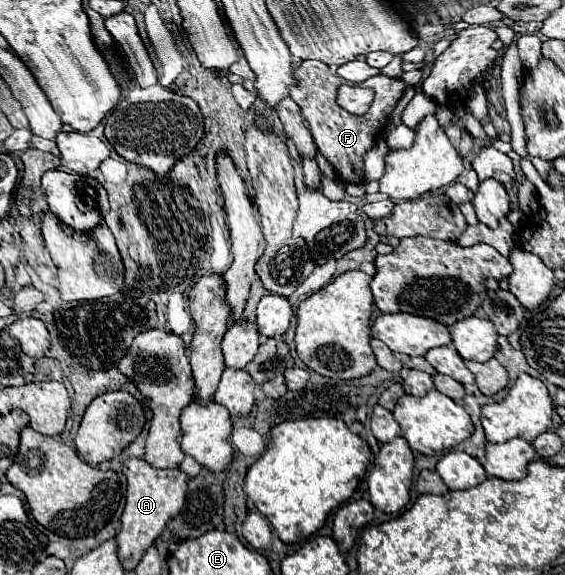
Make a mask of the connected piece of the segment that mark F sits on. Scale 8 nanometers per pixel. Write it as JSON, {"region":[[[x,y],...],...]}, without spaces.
{"region":[[[304,60],[294,70],[294,76],[296,76],[298,84],[296,84],[296,88],[292,88],[290,96],[300,106],[302,114],[308,122],[310,134],[316,142],[318,152],[332,164],[332,168],[336,170],[336,174],[342,182],[364,184],[364,154],[374,146],[376,134],[380,134],[380,130],[384,128],[388,116],[392,114],[398,100],[402,98],[406,84],[400,78],[388,78],[382,74],[372,76],[370,80],[366,80],[362,84],[364,88],[374,90],[372,106],[366,114],[354,116],[354,114],[342,110],[336,102],[338,88],[346,83],[336,74],[336,70],[326,66],[324,62],[318,62],[318,60]]]}

